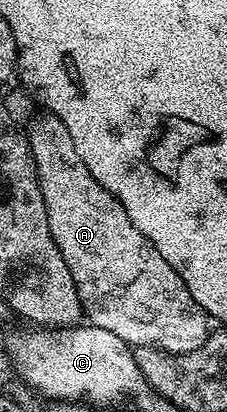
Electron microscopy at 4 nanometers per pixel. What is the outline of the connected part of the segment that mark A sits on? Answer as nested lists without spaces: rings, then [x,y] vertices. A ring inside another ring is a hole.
[[[38,112],[30,123],[25,123],[24,129],[36,164],[44,208],[48,212],[48,228],[56,248],[60,248],[64,264],[68,264],[68,272],[72,272],[76,292],[82,301],[82,313],[89,325],[104,328],[112,332],[112,336],[120,336],[120,340],[129,342],[131,347],[154,346],[158,350],[167,350],[169,354],[183,354],[192,352],[192,348],[200,348],[208,333],[208,316],[200,304],[192,300],[192,292],[188,292],[176,268],[172,268],[172,264],[156,252],[144,232],[128,220],[128,212],[124,212],[120,200],[116,200],[116,196],[105,190],[96,176],[84,168],[84,160],[80,160],[80,152],[76,152],[76,144],[72,144],[64,120],[49,112]]]

